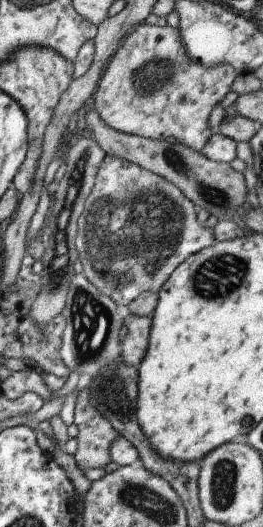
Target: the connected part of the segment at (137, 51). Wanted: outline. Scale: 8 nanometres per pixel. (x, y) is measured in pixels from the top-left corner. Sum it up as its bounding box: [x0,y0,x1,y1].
[93,23,235,152]

